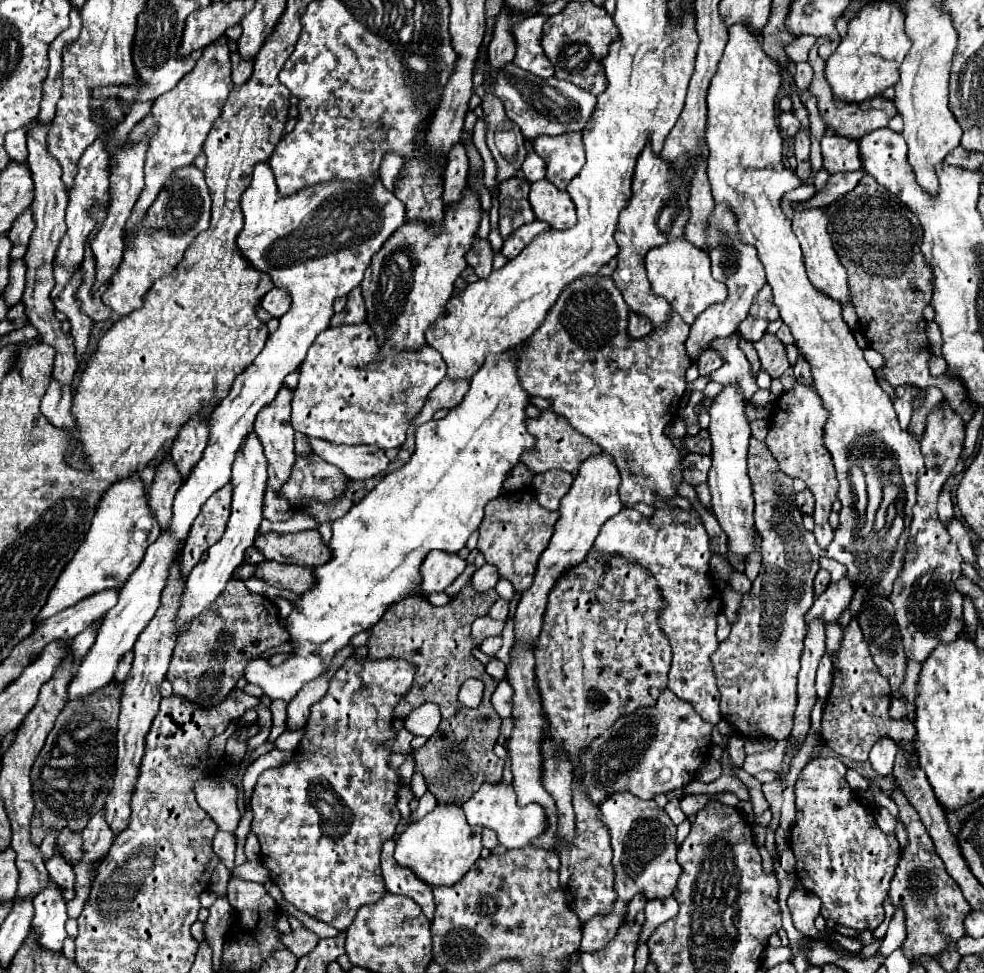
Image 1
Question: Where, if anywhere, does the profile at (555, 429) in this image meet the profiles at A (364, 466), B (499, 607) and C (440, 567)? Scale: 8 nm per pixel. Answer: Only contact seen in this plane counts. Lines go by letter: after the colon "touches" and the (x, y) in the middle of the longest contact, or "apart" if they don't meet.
A: apart
B: apart
C: apart

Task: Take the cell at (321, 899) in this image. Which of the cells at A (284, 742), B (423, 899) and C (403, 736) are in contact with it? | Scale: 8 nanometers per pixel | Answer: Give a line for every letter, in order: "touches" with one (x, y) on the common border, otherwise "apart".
A: touches (300, 740)
B: touches (380, 864)
C: touches (390, 740)

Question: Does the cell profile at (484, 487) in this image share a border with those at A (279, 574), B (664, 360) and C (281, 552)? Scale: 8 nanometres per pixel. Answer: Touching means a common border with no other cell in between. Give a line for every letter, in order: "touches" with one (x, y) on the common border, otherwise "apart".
A: touches (312, 584)
B: touches (518, 374)
C: touches (326, 560)

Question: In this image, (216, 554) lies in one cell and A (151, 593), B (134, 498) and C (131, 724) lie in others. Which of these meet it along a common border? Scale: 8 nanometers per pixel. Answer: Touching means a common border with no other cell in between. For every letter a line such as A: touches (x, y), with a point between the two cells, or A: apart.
A: touches (236, 456)
B: apart
C: touches (181, 605)

